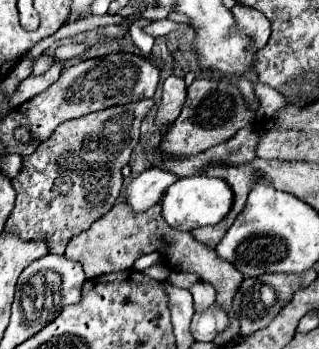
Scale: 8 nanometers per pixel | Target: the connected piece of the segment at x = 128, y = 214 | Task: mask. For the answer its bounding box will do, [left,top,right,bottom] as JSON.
[64,203,244,311]

